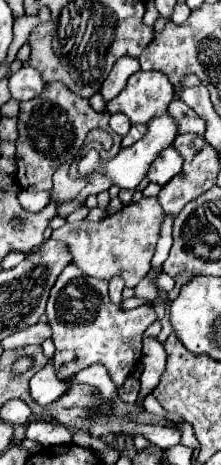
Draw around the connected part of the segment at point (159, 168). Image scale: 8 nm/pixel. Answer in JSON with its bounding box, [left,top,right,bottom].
[148,146,182,184]

